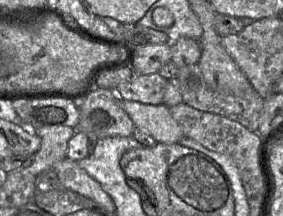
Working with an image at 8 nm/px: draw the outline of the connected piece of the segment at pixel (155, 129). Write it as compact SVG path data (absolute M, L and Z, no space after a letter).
M125 99L120 101L135 126L151 134L158 142L175 144L185 136L181 126L173 118L169 106Z

